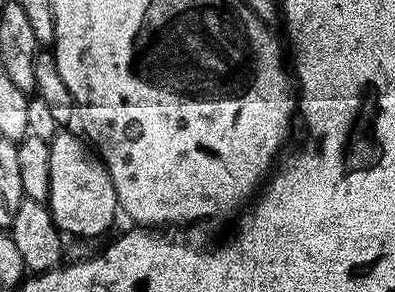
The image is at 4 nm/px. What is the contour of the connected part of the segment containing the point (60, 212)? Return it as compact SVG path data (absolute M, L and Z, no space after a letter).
M71 130L56 131L49 141L49 198L45 203L60 233L68 237L99 236L110 230L115 212L117 216L120 211L113 178L109 178L109 170L89 147L88 141L82 135L74 136L67 131Z

